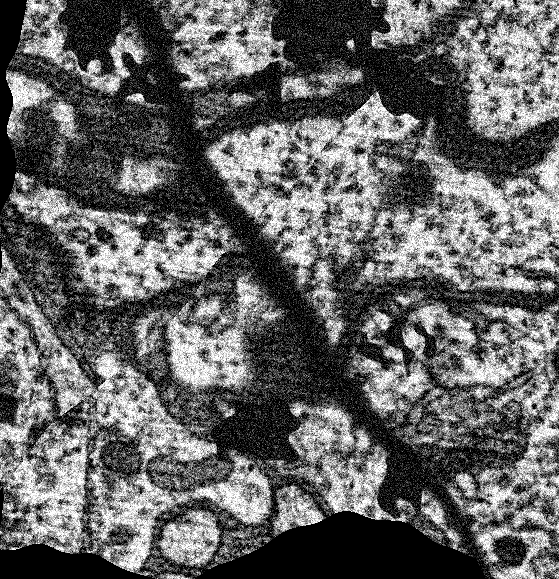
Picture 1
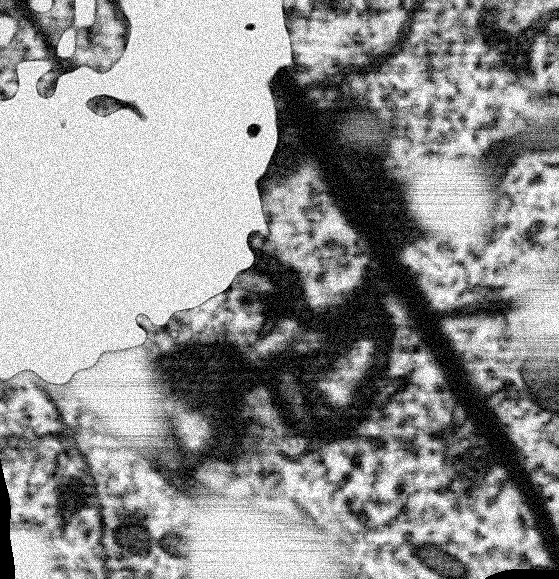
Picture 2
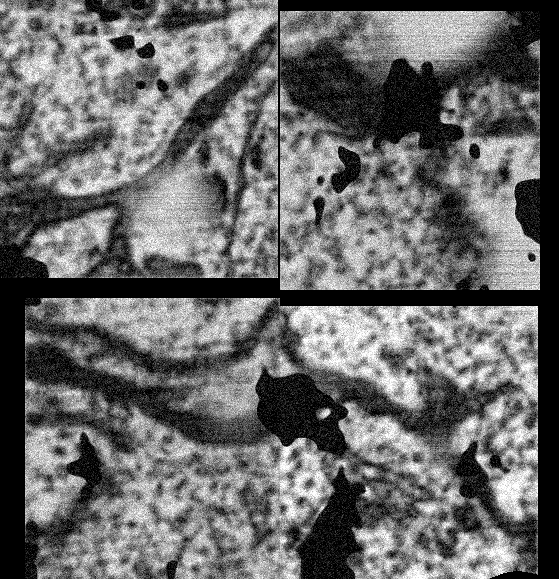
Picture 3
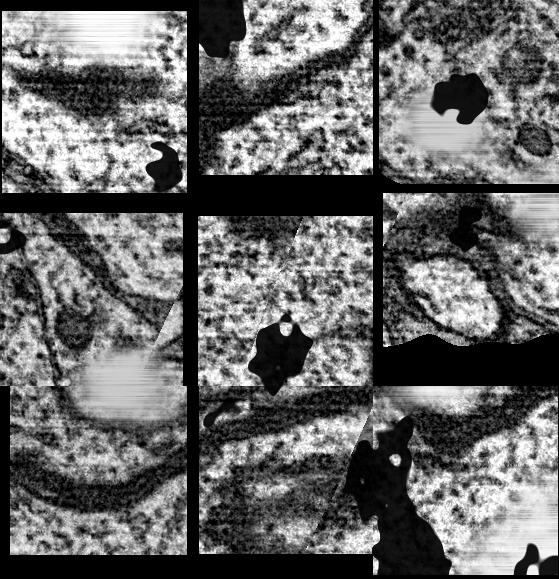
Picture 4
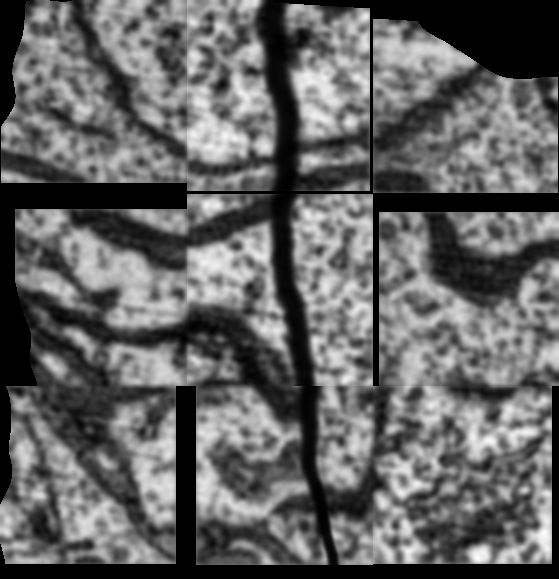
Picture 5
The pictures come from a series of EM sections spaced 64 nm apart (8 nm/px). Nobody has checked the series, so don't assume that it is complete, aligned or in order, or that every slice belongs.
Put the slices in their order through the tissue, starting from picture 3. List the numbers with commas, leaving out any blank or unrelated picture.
3, 4, 5, 1, 2

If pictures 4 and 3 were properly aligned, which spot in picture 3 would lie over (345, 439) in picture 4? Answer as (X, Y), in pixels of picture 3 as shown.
(498, 118)

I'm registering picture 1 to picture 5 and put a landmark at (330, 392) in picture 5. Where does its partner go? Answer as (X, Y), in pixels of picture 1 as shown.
(329, 303)

